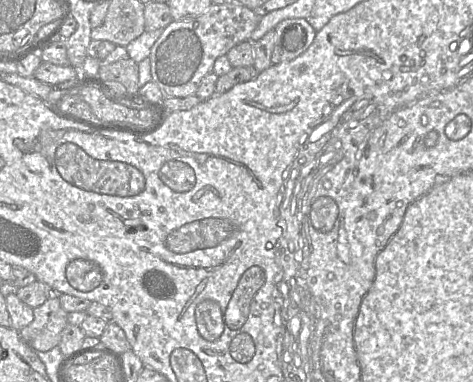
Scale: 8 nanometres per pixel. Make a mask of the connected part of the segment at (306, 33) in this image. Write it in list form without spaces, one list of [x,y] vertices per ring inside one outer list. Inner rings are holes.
[[[288,18],[275,27],[272,65],[291,61],[303,54],[312,44],[317,31],[304,18]]]

